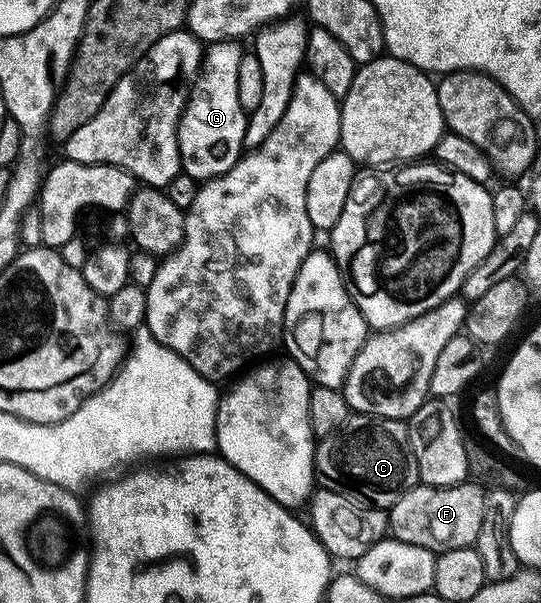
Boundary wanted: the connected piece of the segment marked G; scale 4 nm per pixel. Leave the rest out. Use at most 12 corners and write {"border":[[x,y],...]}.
{"border":[[246,50],[203,51],[176,130],[183,173],[227,175],[244,150]]}

